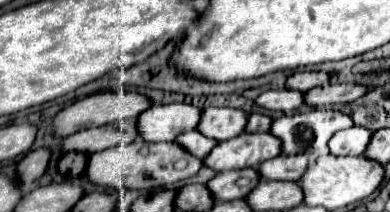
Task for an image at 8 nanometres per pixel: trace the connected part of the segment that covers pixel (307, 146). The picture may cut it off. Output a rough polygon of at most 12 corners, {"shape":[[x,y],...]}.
{"shape":[[309,109],[275,119],[281,155],[323,149],[353,127],[339,111]]}

